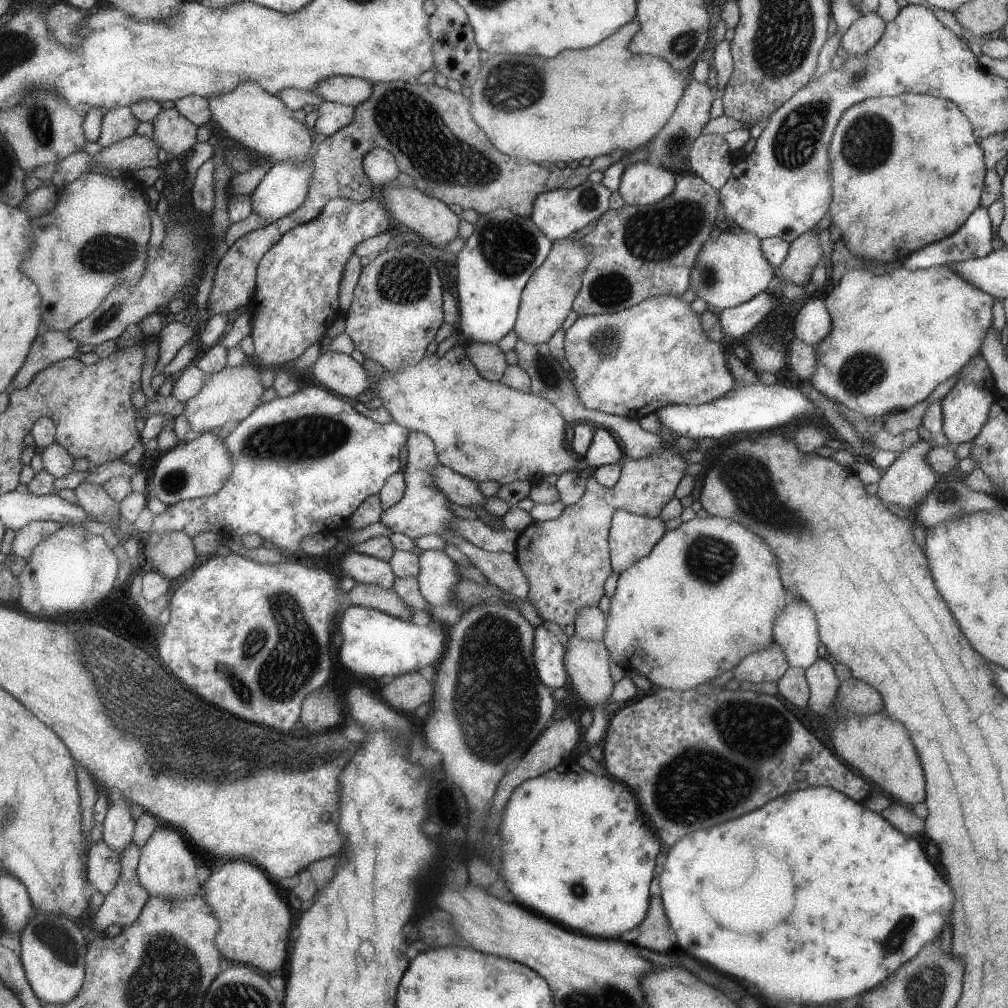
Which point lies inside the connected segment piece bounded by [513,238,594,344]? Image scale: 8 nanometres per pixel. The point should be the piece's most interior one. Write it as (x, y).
(548, 298)

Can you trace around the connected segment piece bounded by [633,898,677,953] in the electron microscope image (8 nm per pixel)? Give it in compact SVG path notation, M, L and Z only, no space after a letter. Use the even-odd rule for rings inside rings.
M654 898L646 918L638 925L640 935L634 942L634 947L648 948L656 952L670 952L676 947L674 929L668 924L668 918L662 900Z

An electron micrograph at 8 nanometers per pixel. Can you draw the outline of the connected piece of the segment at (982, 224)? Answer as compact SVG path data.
M978 206L968 216L968 220L954 234L926 245L924 248L918 250L918 252L914 252L914 254L910 254L910 256L904 258L901 263L904 268L920 270L940 265L950 265L954 262L962 262L962 260L982 258L992 252L992 240L994 240L995 236L996 230L992 226L987 208Z

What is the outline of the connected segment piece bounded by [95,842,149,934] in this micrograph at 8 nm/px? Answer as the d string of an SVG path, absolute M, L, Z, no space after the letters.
M133 842L123 853L123 872L121 880L113 892L106 896L95 918L95 930L103 934L104 930L113 924L126 929L134 925L140 917L149 895L139 886L136 870L141 856L141 850Z

